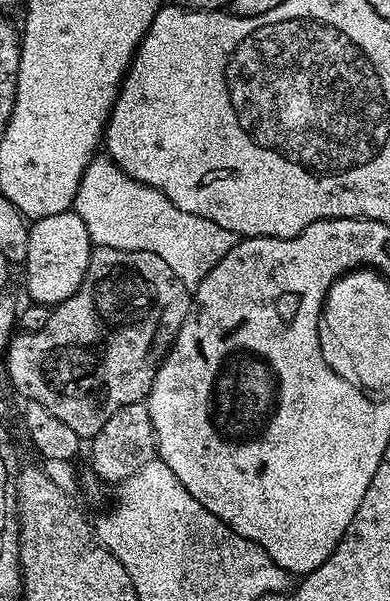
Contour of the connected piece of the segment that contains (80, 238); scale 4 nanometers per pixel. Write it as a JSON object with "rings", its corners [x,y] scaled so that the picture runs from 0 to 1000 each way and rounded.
{"rings":[[[190,351],[105,361],[77,369],[74,418],[69,446],[69,488],[95,507],[151,507],[177,498],[208,478],[233,436],[236,404],[218,371],[208,371],[203,356]]]}

